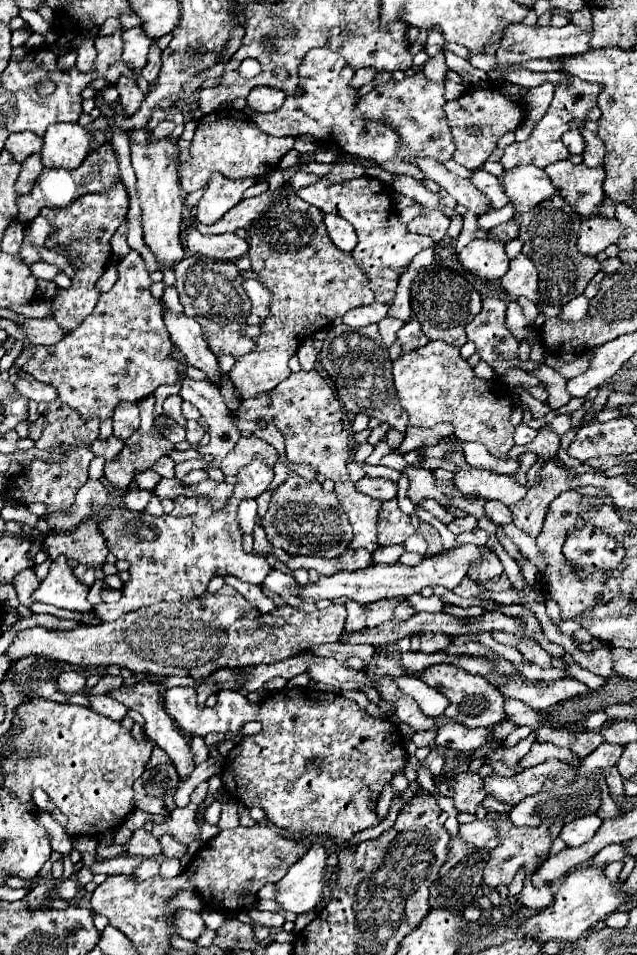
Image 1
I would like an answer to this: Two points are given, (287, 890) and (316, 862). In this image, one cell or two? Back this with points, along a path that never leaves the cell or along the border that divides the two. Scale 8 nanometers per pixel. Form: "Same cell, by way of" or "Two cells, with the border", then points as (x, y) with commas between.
Same cell, by way of (299, 873)

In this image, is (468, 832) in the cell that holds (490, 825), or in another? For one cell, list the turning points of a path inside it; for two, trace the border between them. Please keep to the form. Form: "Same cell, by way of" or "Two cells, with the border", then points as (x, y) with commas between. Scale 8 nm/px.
Same cell, by way of (479, 828)

